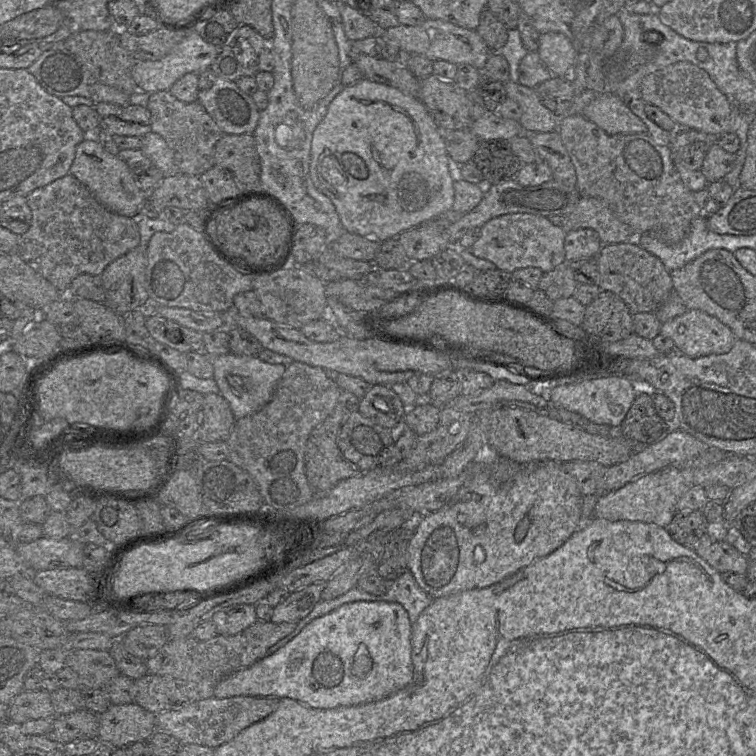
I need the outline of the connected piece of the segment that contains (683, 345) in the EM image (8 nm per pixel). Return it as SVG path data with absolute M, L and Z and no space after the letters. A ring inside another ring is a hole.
M687 310L663 323L660 334L673 340L676 351L692 358L727 353L737 340L728 326L700 310Z

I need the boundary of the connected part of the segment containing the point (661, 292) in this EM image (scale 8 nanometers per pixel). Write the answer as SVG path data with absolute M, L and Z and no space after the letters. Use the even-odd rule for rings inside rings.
M635 241L603 245L597 263L600 289L620 297L633 314L655 312L673 292L670 272L662 261Z

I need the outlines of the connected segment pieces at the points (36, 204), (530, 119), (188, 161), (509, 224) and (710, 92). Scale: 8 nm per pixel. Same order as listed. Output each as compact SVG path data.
M69 173L25 198L32 218L29 229L20 235L17 253L62 294L68 295L71 282L80 274L100 276L111 262L140 244L137 222L103 206Z
M509 80L504 83L504 91L506 98L514 100L521 107L519 123L524 133L550 132L558 129L559 119L541 103L535 88L528 88Z
M157 91L145 96L145 105L151 115L151 132L159 134L166 141L173 151L174 162L180 173L199 177L215 165L214 149L223 132L200 102L185 103L174 97L170 91Z
M510 213L492 218L482 225L479 238L469 250L474 256L493 263L496 269L508 273L528 267L538 268L544 273L566 262L565 234L565 229L553 225L546 217Z
M677 62L647 75L642 80L640 94L646 104L660 108L679 129L718 137L730 131L733 104L705 70L690 62Z

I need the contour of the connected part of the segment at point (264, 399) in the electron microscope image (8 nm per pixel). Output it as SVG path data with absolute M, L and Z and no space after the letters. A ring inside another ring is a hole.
M231 352L211 359L214 367L213 379L221 396L228 401L236 420L261 410L272 399L286 370L283 364L269 364L257 356L237 355Z

